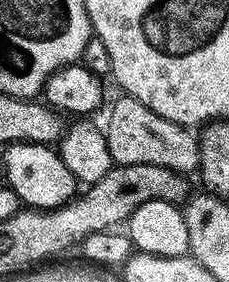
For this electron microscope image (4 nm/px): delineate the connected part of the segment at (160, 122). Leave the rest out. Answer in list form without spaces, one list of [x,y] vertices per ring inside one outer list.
[[[123,93],[120,96],[120,99],[112,105],[111,112],[107,115],[107,123],[105,122],[105,134],[112,164],[120,167],[125,165],[161,165],[165,169],[180,173],[198,172],[199,141],[188,128],[153,113],[153,109],[149,109],[149,105],[141,105],[141,101],[137,101],[129,94]]]

